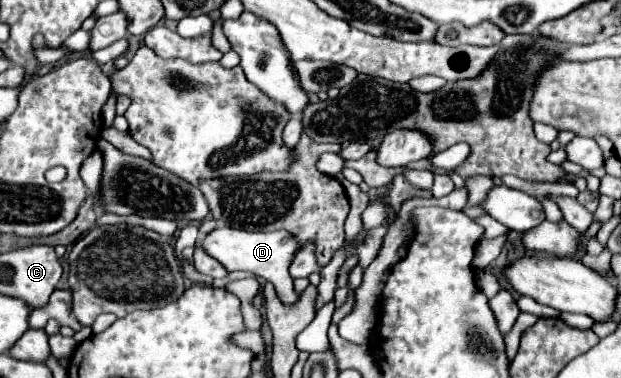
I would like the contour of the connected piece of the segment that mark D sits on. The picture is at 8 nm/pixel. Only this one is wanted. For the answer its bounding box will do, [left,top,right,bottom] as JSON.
[197,226,300,304]

